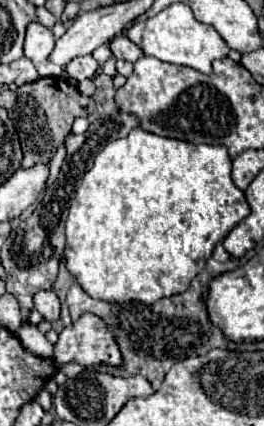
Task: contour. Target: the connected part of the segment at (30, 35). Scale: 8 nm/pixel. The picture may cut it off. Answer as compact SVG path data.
M31 23L27 27L27 37L25 37L25 57L33 61L41 77L61 77L63 67L53 65L49 61L49 53L53 51L55 45L55 35L51 29L43 27L41 23Z

